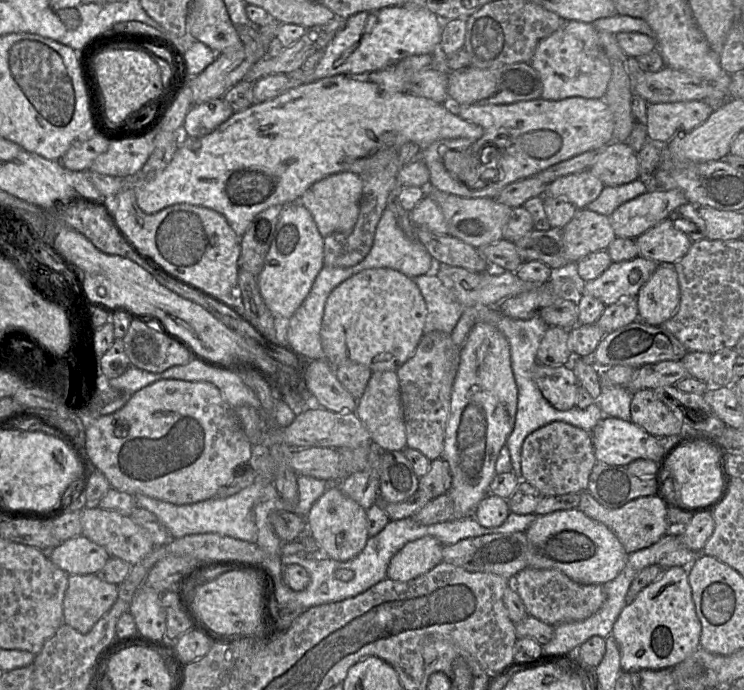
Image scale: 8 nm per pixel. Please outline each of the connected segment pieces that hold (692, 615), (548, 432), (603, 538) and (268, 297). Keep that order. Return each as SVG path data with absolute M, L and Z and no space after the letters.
M687 567L664 569L660 577L627 603L611 635L620 651L622 671L673 668L700 647L701 622L696 614Z
M551 422L531 434L523 442L521 453L522 479L538 489L544 497L586 491L597 460L592 437L568 423Z
M578 508L540 515L525 532L529 546L528 568L556 569L582 585L612 581L627 563L628 554L616 535Z
M300 203L283 206L263 269L257 277L260 293L275 317L290 320L324 266L324 237L311 213Z

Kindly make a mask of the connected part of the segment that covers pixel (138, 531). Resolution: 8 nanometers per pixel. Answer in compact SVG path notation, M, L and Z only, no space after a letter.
M88 505L81 510L82 535L103 547L110 557L120 558L130 565L135 565L154 548L148 532L133 522L130 517L116 511L101 509L96 505Z

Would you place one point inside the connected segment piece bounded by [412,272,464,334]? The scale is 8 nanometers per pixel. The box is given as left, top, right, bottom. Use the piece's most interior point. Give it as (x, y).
(443, 309)

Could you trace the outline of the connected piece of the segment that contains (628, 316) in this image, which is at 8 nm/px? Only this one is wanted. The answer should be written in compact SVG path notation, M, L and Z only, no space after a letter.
M632 296L606 306L596 324L604 333L610 333L634 322L638 318L637 296Z

